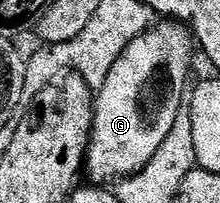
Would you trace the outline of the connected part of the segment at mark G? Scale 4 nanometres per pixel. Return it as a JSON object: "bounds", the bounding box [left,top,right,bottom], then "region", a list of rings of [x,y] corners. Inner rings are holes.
{"bounds":[85,19,193,184],"region":[[[167,19],[133,38],[97,89],[95,121],[87,142],[85,169],[94,184],[118,183],[140,173],[165,143],[176,118],[183,85],[191,73],[193,34],[186,24]]]}

